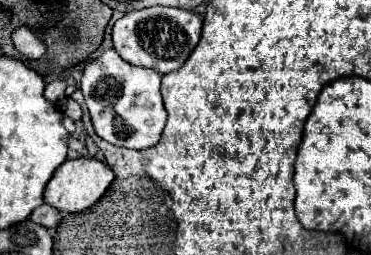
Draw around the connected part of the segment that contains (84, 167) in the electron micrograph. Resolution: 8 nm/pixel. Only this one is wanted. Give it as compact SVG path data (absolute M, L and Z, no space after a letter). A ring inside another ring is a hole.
M77 158L77 160L65 160L51 176L45 188L45 202L49 206L55 206L61 212L83 212L91 208L109 188L113 182L113 170L97 160L97 158Z

